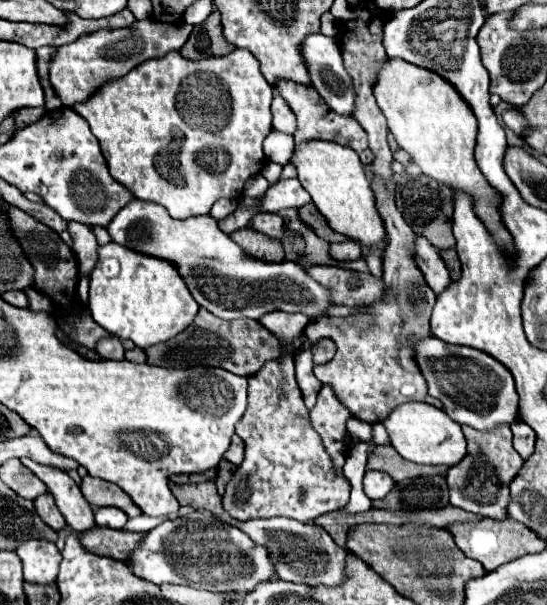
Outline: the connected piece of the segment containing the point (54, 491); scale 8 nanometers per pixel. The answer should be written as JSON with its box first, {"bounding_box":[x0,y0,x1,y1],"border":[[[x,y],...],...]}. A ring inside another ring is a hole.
{"bounding_box":[21,457,95,533],"border":[[[23,457],[21,463],[25,467],[29,467],[47,485],[49,493],[55,497],[55,503],[57,503],[59,511],[63,513],[67,525],[73,531],[83,533],[83,531],[95,527],[93,507],[83,497],[79,485],[65,471],[55,469],[55,467],[47,467],[47,465],[41,465],[41,463],[35,463],[35,461],[27,459],[27,457]]]}

